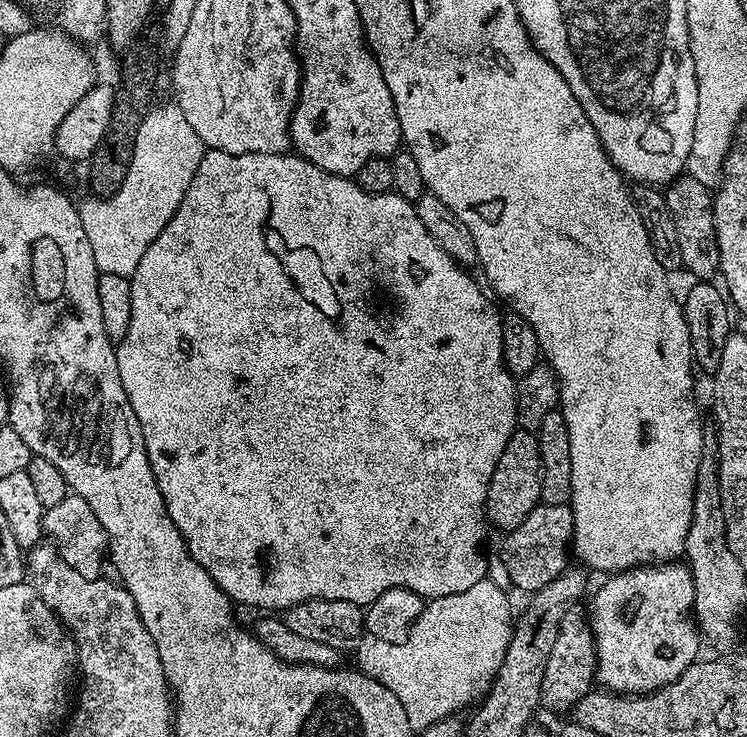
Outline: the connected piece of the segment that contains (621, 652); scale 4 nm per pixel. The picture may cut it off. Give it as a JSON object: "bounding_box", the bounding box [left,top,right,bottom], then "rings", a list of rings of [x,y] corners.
{"bounding_box":[590,562,702,696],"rings":[[[656,562],[651,566],[630,568],[626,572],[609,575],[605,580],[608,581],[596,593],[591,593],[590,607],[599,687],[625,696],[657,692],[662,686],[678,679],[701,655],[702,636],[693,617],[695,586],[692,572],[684,562]]]}

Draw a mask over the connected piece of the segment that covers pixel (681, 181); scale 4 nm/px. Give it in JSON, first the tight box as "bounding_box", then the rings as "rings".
{"bounding_box":[663,174,720,281],"rings":[[[681,174],[663,189],[663,194],[666,206],[670,206],[670,214],[674,218],[674,230],[678,230],[678,250],[682,250],[683,271],[696,276],[692,278],[697,281],[711,281],[712,275],[715,277],[720,271],[720,251],[712,213],[713,189],[698,182],[698,178]]]}

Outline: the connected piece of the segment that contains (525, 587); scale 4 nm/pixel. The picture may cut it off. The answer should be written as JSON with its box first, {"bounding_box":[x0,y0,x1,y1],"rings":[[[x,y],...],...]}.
{"bounding_box":[500,503,574,594],"rings":[[[539,503],[514,531],[503,537],[504,545],[500,548],[500,560],[504,563],[504,572],[508,580],[525,594],[542,590],[570,564],[570,545],[574,518],[568,504]]]}

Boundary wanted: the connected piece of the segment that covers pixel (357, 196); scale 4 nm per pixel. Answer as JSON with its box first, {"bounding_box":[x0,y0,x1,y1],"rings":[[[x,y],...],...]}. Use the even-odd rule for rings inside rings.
{"bounding_box":[115,148,517,610],"rings":[[[217,148],[205,151],[178,210],[172,215],[162,234],[158,234],[158,238],[150,242],[146,254],[142,254],[142,262],[138,262],[138,270],[134,270],[130,277],[130,330],[126,338],[115,345],[115,349],[122,390],[126,390],[126,398],[140,423],[146,454],[150,458],[158,490],[162,490],[168,517],[172,519],[174,526],[178,526],[188,552],[200,563],[202,570],[206,570],[206,574],[214,578],[216,585],[228,595],[229,600],[237,605],[245,604],[248,608],[281,610],[307,600],[341,600],[367,606],[391,588],[409,588],[422,598],[431,598],[462,594],[462,590],[474,586],[474,582],[485,579],[487,572],[484,571],[488,564],[480,553],[480,543],[484,540],[484,528],[486,529],[486,490],[490,486],[494,466],[498,466],[498,458],[502,458],[502,450],[506,450],[506,442],[510,442],[513,432],[517,431],[516,380],[504,367],[501,313],[496,313],[495,306],[488,301],[489,293],[483,287],[480,289],[475,278],[468,272],[471,271],[452,260],[450,254],[446,254],[446,250],[442,250],[440,243],[426,230],[426,226],[422,226],[422,218],[418,218],[415,203],[402,199],[395,191],[382,194],[364,192],[355,179],[330,174],[299,154],[230,154]]]}

